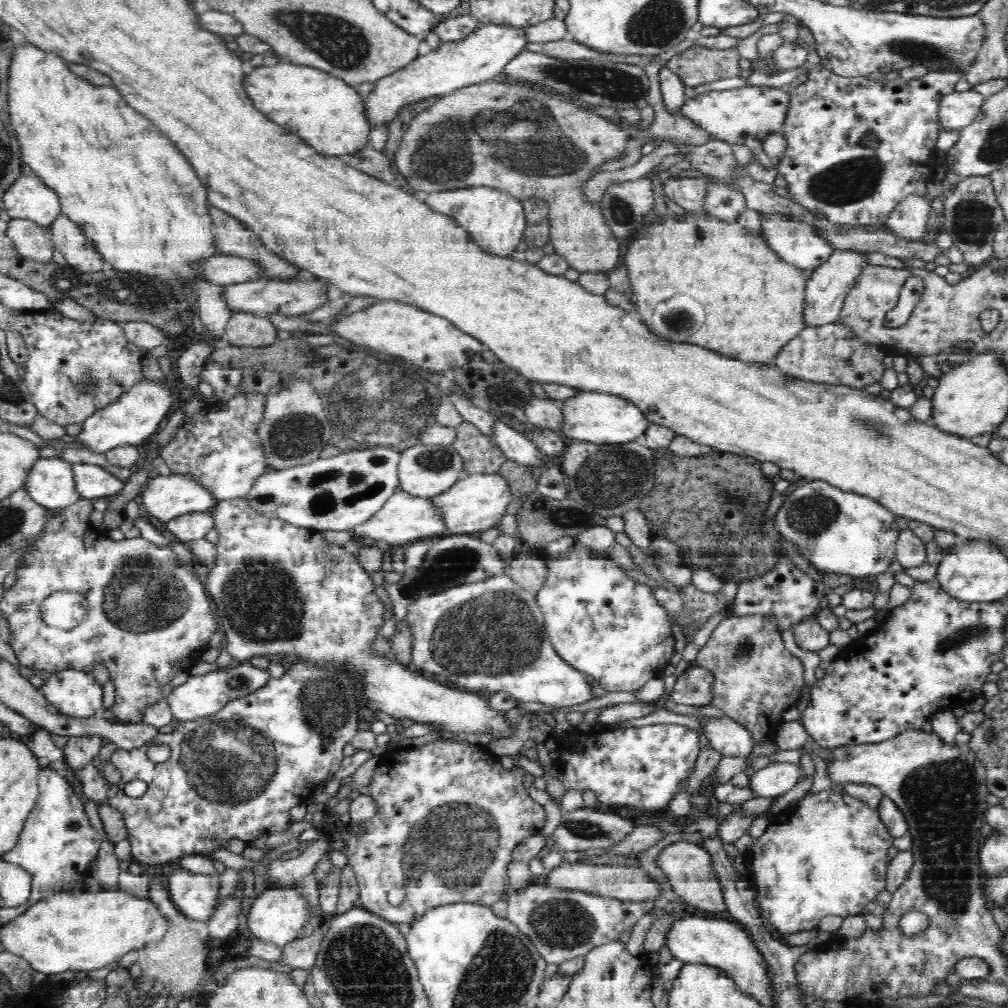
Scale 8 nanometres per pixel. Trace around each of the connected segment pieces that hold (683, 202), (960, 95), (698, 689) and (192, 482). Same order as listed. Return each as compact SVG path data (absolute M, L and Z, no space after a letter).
M699 177L666 178L664 180L665 197L676 202L686 212L703 212L706 182L706 178L700 179Z
M973 88L964 92L954 91L944 96L939 110L943 128L956 130L967 127L978 116L986 99Z
M693 663L682 676L671 681L669 693L676 704L700 707L711 705L714 699L714 686L714 671Z
M172 472L168 476L159 475L157 478L150 479L148 486L141 494L141 498L142 504L144 504L149 514L165 524L180 515L195 512L212 512L222 503L222 500L192 472Z

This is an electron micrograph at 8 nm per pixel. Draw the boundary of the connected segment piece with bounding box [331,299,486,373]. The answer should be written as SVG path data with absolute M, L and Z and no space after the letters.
M380 300L348 316L342 316L331 323L332 332L355 345L398 356L416 364L428 372L442 372L466 364L476 352L486 346L466 332L462 332L451 320L428 312L418 304L402 300Z

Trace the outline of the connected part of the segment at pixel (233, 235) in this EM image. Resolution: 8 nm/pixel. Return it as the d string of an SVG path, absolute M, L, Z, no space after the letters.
M215 207L211 208L211 214L222 255L242 256L264 263L271 270L267 277L292 277L299 274L300 270L296 267L277 259L276 254L264 246L260 236L244 223Z

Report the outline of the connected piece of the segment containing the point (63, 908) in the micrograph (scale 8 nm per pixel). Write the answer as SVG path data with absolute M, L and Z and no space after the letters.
M102 888L98 892L91 892L87 890L77 890L74 893L58 893L54 896L44 899L41 903L35 904L34 907L30 907L24 914L17 916L12 922L3 924L1 930L1 943L6 951L16 952L16 954L26 958L30 961L32 967L38 972L43 972L46 975L66 972L66 970L83 971L83 970L96 970L110 965L114 965L118 960L128 954L128 952L134 952L134 950L144 950L147 946L159 943L168 934L170 927L172 926L171 918L169 918L168 912L162 912L159 906L150 898L144 896L135 896L120 890L118 888Z

